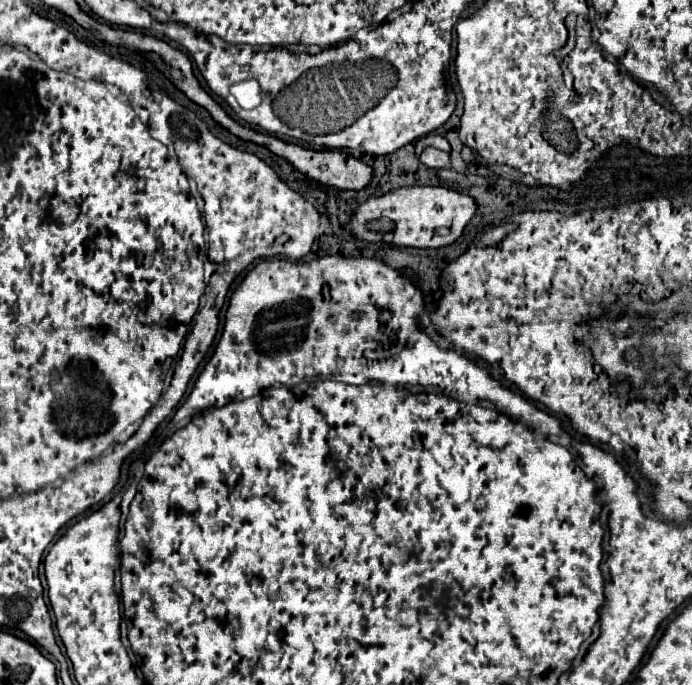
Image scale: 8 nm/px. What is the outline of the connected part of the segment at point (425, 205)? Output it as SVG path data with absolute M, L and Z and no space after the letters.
M401 187L383 197L367 199L351 217L349 229L361 241L393 243L403 247L439 249L455 243L477 213L473 197L447 187Z

